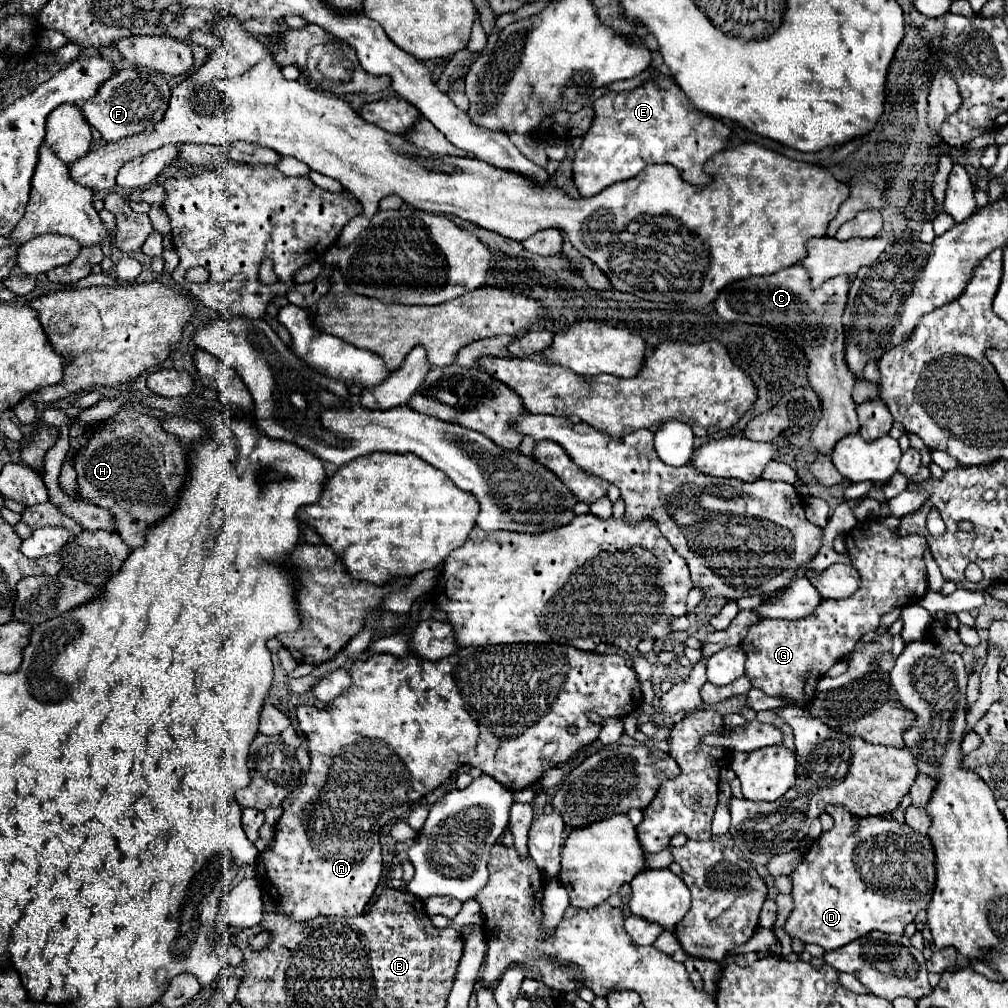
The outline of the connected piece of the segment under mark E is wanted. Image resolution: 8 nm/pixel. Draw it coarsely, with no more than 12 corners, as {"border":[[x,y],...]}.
{"border":[[669,75],[605,93],[573,159],[581,197],[653,163],[709,185],[727,147]]}

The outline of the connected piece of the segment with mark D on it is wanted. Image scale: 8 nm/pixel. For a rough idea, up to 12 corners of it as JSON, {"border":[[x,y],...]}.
{"border":[[827,805],[785,931],[839,949],[903,933],[935,889],[929,835]]}

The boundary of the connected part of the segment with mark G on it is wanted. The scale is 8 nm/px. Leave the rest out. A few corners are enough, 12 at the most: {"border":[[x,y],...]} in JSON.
{"border":[[859,521],[847,599],[761,619],[741,647],[755,689],[809,705],[891,609],[927,593],[923,535]]}

